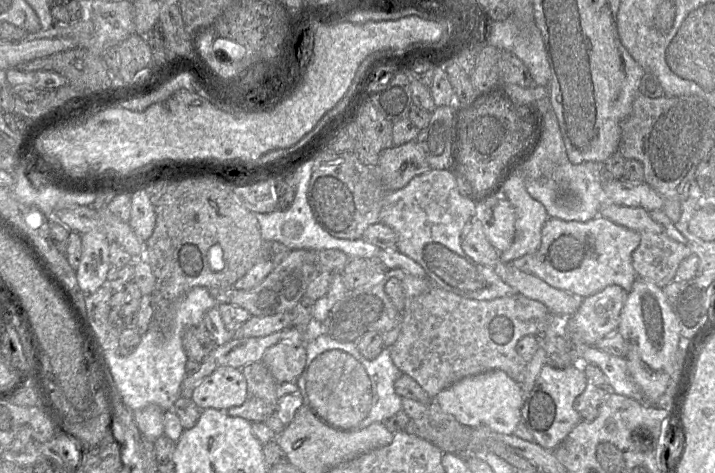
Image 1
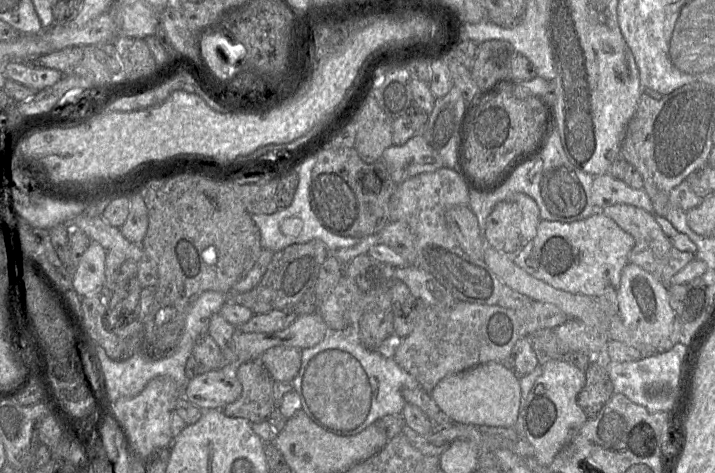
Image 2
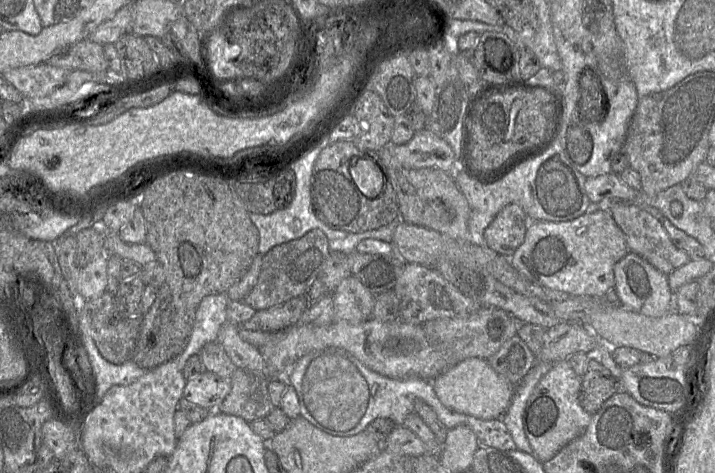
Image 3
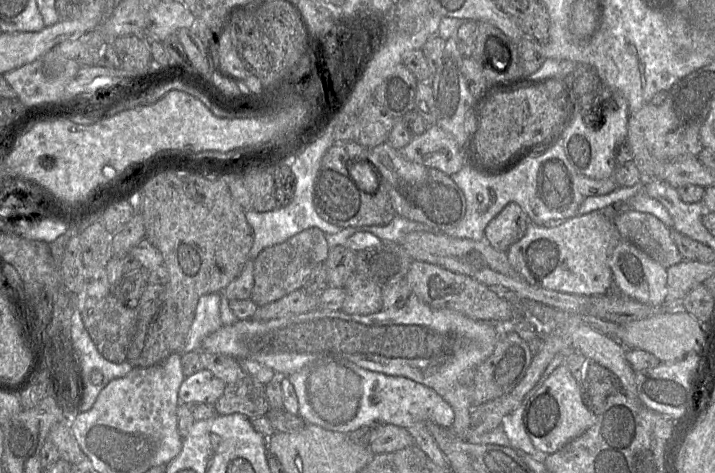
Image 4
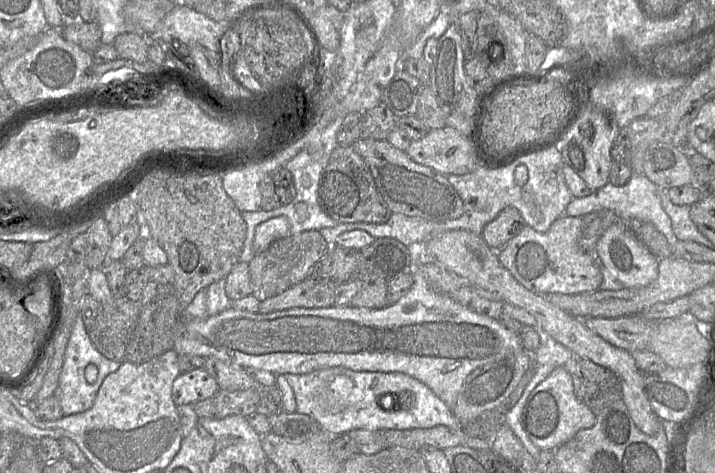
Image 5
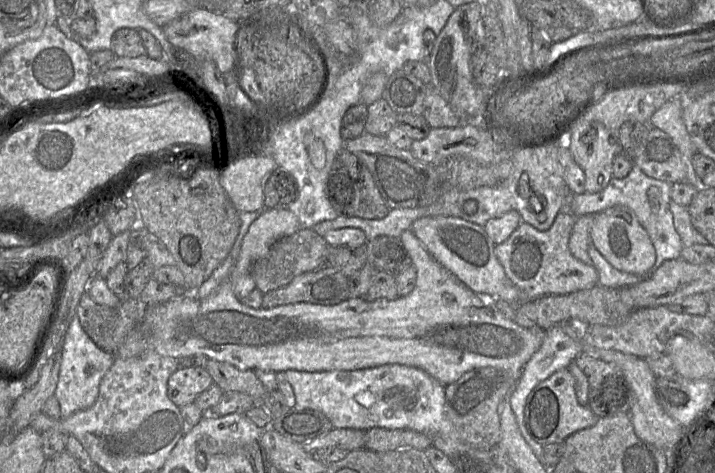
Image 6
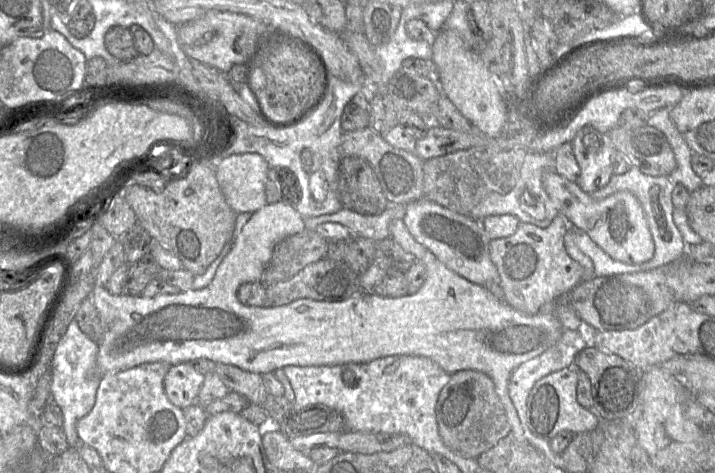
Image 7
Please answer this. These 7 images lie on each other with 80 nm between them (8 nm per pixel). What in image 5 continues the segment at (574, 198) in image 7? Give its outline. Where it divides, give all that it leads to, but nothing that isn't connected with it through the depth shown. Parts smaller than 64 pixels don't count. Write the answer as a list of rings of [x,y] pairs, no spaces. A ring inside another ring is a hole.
[[[616,221],[608,227],[596,244],[597,258],[624,287],[644,287],[656,280],[659,259],[642,244],[623,221]]]

